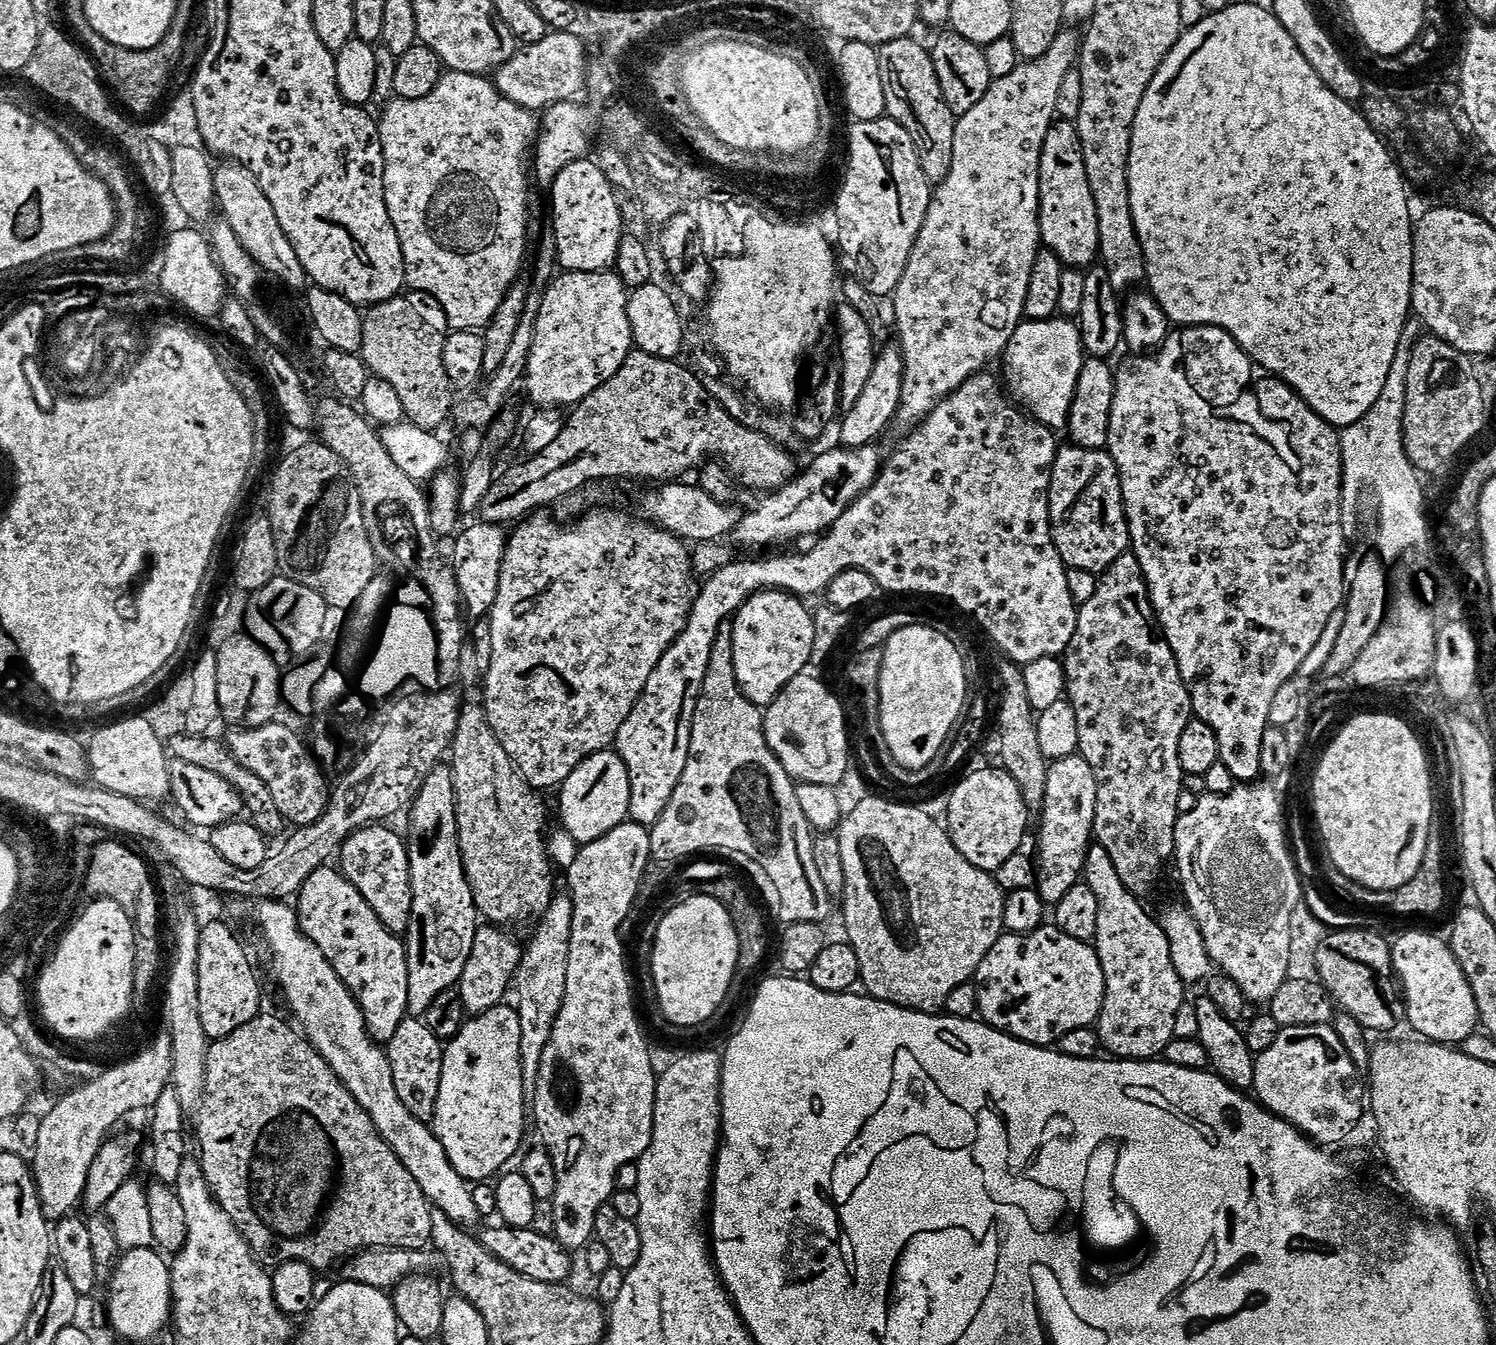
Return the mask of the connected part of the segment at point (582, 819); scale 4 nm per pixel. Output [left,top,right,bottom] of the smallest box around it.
[558,750,630,846]

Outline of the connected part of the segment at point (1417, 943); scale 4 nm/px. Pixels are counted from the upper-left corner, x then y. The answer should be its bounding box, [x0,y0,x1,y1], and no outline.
[1392,932,1480,1046]

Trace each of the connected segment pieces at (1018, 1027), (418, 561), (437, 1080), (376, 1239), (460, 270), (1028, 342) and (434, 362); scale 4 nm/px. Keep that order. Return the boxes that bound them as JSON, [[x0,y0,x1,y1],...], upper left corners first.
[[974,926,1104,1046],[318,399,466,690],[386,1018,445,1122],[195,1014,432,1270],[378,71,538,332],[1000,316,1086,432],[359,295,454,433]]

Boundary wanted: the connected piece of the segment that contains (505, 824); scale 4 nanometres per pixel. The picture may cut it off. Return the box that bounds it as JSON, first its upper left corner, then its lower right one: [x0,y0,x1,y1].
[450,703,556,926]

